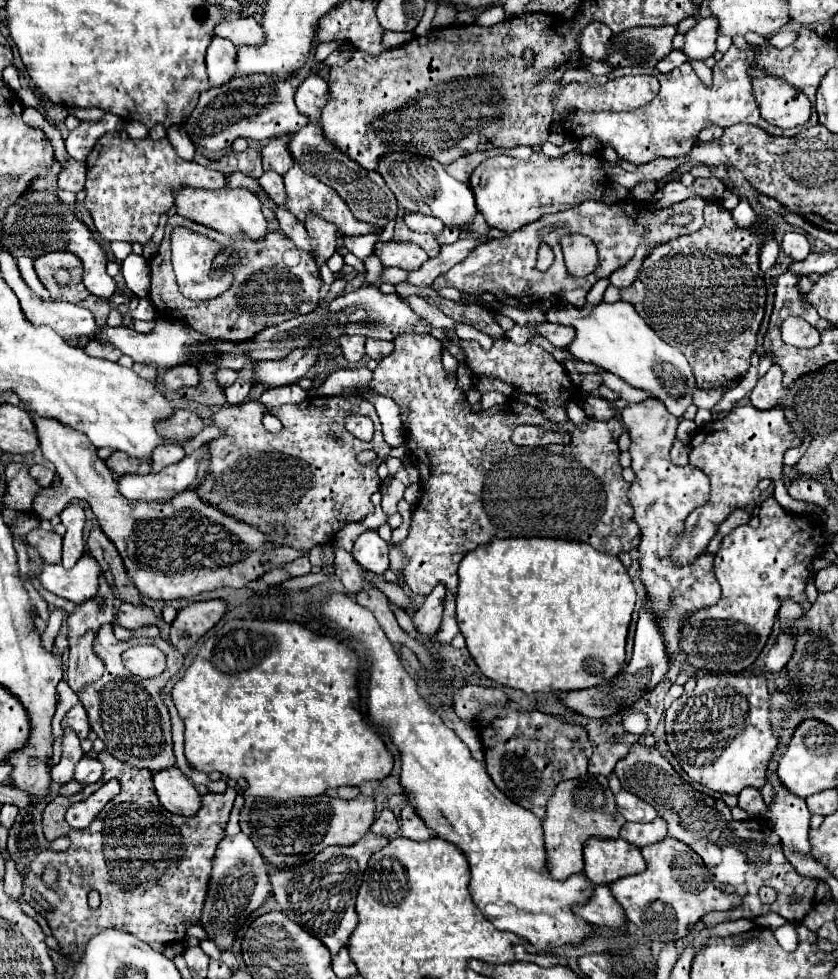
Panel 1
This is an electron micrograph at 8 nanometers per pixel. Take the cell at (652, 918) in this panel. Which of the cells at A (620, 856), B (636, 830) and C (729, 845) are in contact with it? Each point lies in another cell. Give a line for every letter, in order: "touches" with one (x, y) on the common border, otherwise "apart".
A: touches (636, 873)
B: touches (654, 843)
C: touches (724, 892)

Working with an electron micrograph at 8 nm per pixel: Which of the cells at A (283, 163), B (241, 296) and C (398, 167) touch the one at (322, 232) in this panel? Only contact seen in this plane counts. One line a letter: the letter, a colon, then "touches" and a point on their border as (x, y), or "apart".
A: apart
B: touches (316, 261)
C: apart

